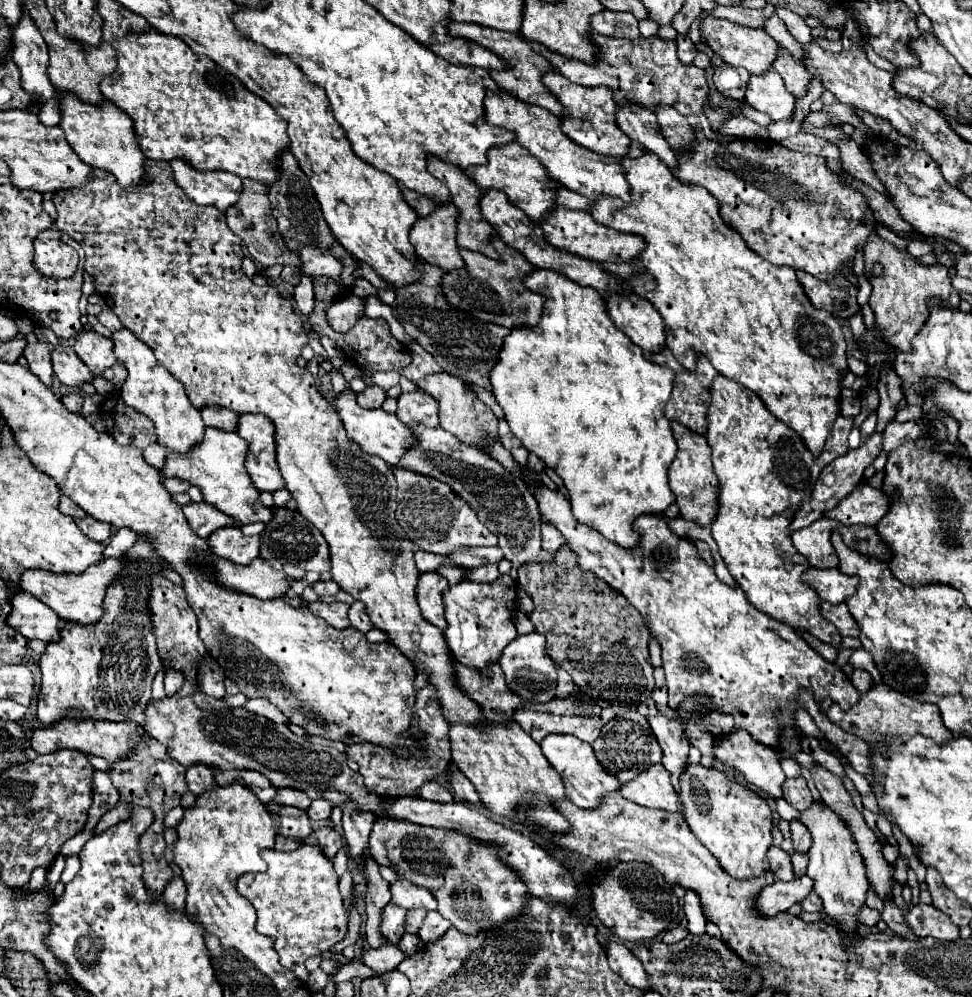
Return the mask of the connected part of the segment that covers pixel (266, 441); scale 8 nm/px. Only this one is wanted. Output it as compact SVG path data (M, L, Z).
M244 414L240 416L238 434L250 444L246 470L254 480L258 490L272 492L272 470L276 464L276 440L274 440L274 424L272 420L260 414Z

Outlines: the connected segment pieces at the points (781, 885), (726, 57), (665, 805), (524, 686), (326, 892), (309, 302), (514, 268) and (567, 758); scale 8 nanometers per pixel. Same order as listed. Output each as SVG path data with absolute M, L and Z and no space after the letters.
M802 876L792 882L776 880L774 884L764 886L764 890L760 890L754 896L754 908L758 910L758 914L772 918L788 910L792 904L802 902L804 896L810 892L812 892L812 880L808 876Z
M706 16L700 24L700 36L706 42L706 46L718 54L726 64L730 66L744 66L750 74L762 74L764 70L772 68L772 62L776 58L776 50L778 44L774 42L772 36L768 36L762 28L748 28L742 24L734 24L722 18L714 18L714 16Z
M662 764L648 766L634 780L626 782L620 794L638 806L678 812L678 798L672 790L668 770L664 770Z
M526 634L518 636L514 642L510 642L504 648L504 654L500 658L500 668L504 670L508 686L520 694L524 700L536 700L536 702L550 702L556 696L556 664L546 654L546 640L542 634Z
M302 844L294 852L276 852L276 850L264 850L262 858L268 864L268 870L262 874L246 874L244 878L238 878L238 892L248 898L258 914L256 930L264 936L270 936L276 940L276 952L280 956L282 966L290 968L300 980L308 980L308 972L304 968L304 962L310 956L320 956L322 952L328 952L334 944L342 942L348 932L348 912L344 908L344 898L338 890L338 874L332 868L332 860L328 860L320 846Z
M302 274L300 284L294 288L294 298L296 298L298 310L304 316L310 316L310 312L314 308L314 290L312 290L312 278L310 276Z
M498 236L492 238L494 248L498 250L502 260L490 260L482 256L480 252L468 252L460 250L466 266L462 270L446 272L442 280L442 290L446 294L446 300L450 306L456 306L456 310L464 310L466 314L472 314L484 322L492 322L498 326L506 326L510 330L514 328L534 328L540 322L544 296L540 292L532 292L524 286L524 278L534 272L536 268L526 262L526 258L506 246Z
M548 734L548 738L544 738L540 748L542 748L542 754L548 758L548 762L552 764L552 768L562 776L562 782L568 790L568 798L580 808L586 808L586 810L598 808L604 802L604 796L608 792L616 792L622 786L616 776L612 776L604 766L600 766L592 746L574 736Z

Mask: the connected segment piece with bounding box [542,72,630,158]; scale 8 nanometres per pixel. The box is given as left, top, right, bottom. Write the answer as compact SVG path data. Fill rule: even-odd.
M548 72L542 74L542 84L558 98L558 102L562 104L562 114L560 114L560 122L562 122L562 132L572 138L572 142L596 152L596 154L604 154L604 156L616 156L622 158L628 154L628 146L630 140L626 138L624 132L620 132L620 128L614 122L614 114L616 114L616 102L612 98L612 92L608 88L588 88L588 86L578 86L568 82L564 76L560 76L558 72Z

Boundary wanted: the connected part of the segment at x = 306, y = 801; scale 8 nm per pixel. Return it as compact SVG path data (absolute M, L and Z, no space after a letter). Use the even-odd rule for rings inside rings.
M278 790L274 802L278 806L292 806L300 810L306 810L310 806L310 798L300 790Z

